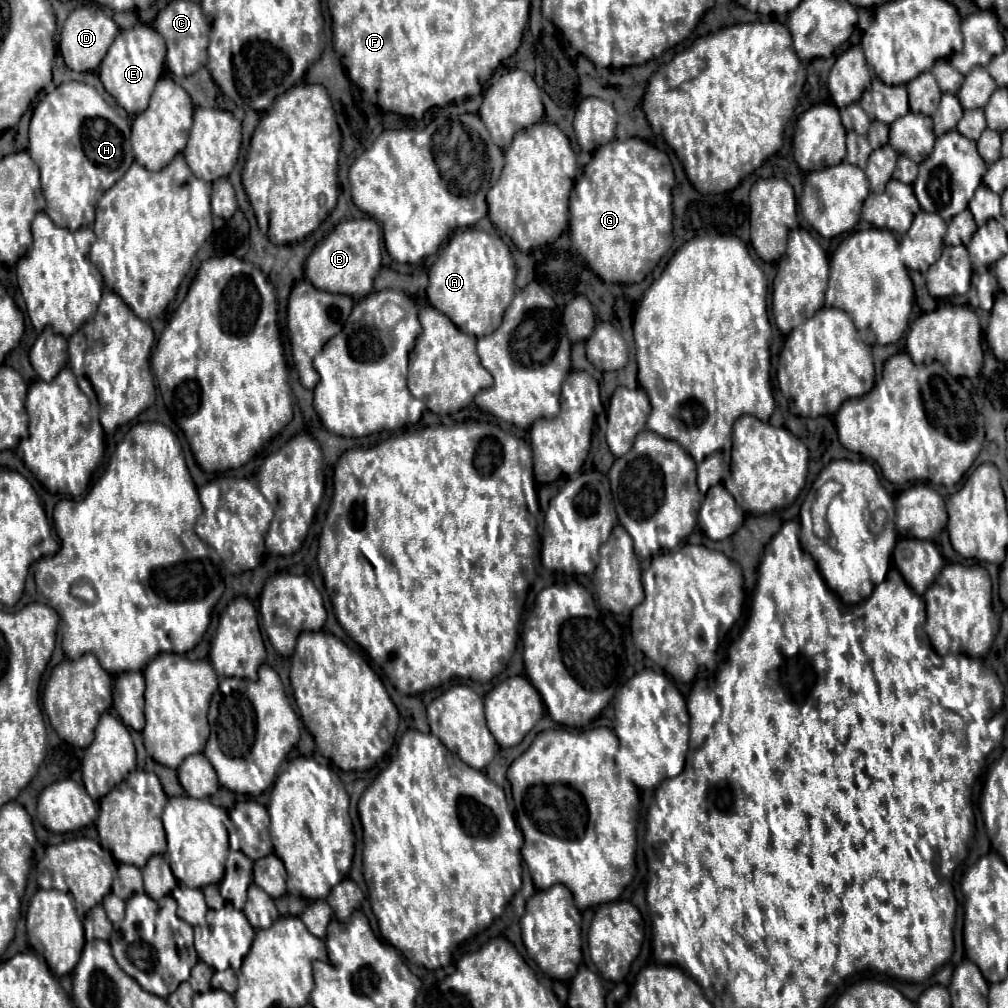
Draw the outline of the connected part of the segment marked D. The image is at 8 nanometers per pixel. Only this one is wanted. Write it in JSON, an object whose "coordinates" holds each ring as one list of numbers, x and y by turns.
{"coordinates":[[85,3,71,11,67,17,63,29,61,29,61,41,59,51,65,59,65,65,73,71,97,71,101,65,101,59,105,57,105,51,111,47,119,27,115,21,99,6]]}

